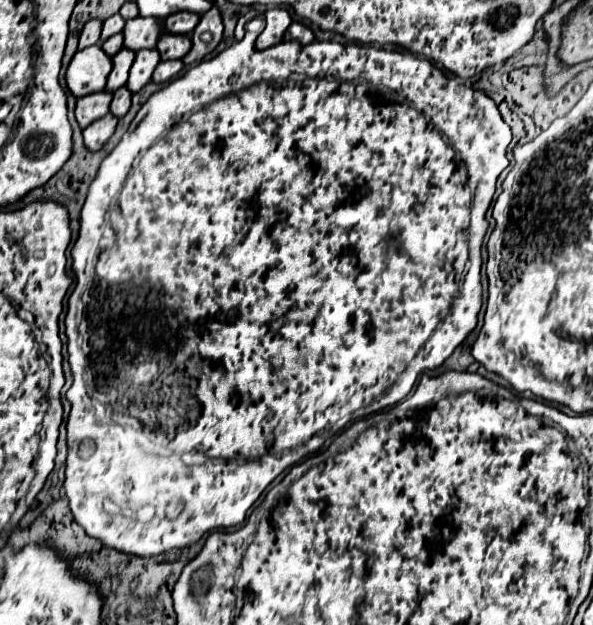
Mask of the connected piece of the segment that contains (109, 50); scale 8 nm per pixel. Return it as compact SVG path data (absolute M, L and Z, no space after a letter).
M119 33L119 35L113 35L113 37L109 37L107 41L103 41L103 51L109 55L109 57L113 57L115 53L119 53L121 51L121 47L123 47L123 33Z

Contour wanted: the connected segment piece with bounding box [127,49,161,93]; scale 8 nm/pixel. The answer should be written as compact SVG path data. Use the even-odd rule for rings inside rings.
M143 49L137 53L133 67L129 71L129 81L127 81L127 89L131 89L131 93L137 93L143 85L147 85L151 81L153 69L159 63L159 51L157 49Z

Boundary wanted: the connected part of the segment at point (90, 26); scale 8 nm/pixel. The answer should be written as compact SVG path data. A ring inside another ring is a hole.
M91 19L91 21L85 23L85 27L83 27L83 31L81 31L81 37L79 37L79 49L85 49L85 47L89 47L89 45L99 43L101 25L103 25L101 19Z

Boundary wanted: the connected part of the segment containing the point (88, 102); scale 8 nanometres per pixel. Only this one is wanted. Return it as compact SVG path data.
M99 91L99 93L79 97L77 107L75 107L75 117L77 117L79 127L85 129L95 119L107 115L111 99L113 99L113 93L109 93L109 91Z

